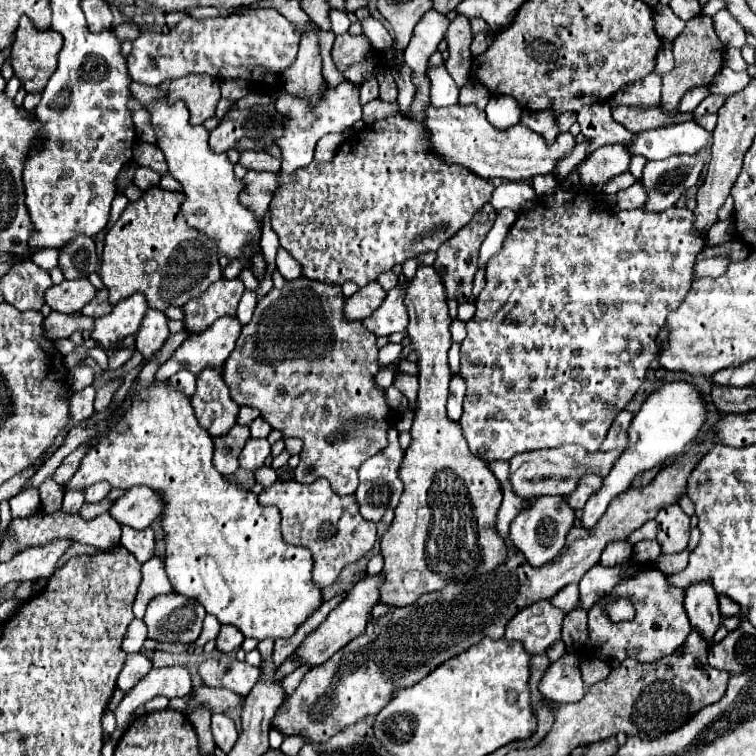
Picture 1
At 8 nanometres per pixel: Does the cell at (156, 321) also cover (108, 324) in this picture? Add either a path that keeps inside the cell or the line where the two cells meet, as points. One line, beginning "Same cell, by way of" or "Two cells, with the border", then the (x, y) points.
Two cells, with the border (136, 334), (138, 334), (138, 331), (142, 326), (143, 320), (145, 319), (145, 316), (147, 316), (148, 311), (151, 308)

